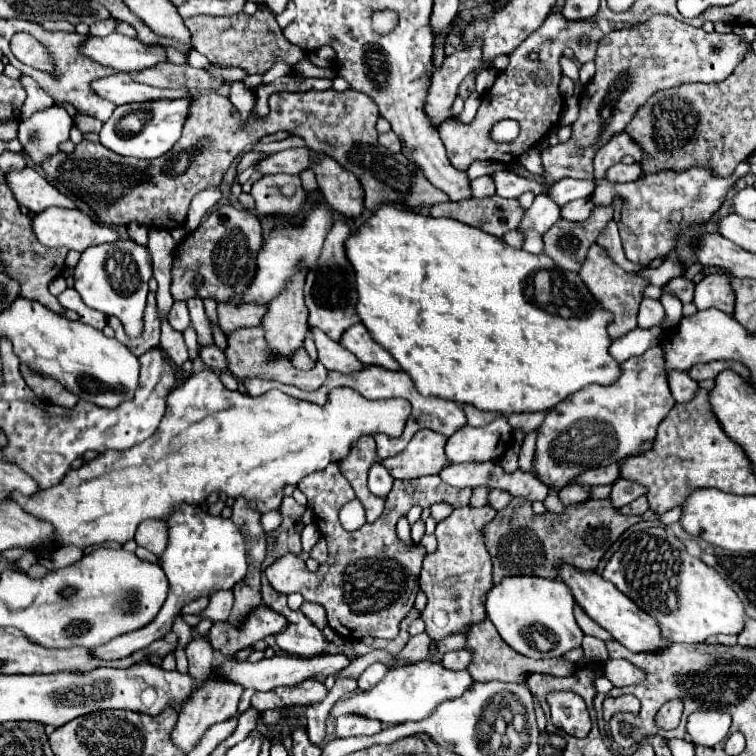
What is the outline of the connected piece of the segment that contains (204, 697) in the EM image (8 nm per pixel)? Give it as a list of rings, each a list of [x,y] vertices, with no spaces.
[[[209,678],[197,692],[193,692],[189,696],[189,700],[183,702],[181,710],[179,710],[179,720],[177,726],[171,734],[171,740],[183,750],[183,752],[191,752],[193,746],[199,742],[199,738],[209,730],[209,726],[213,726],[215,722],[223,722],[229,720],[237,714],[237,704],[239,698],[243,694],[243,686],[235,684],[235,682],[227,682],[221,678]]]

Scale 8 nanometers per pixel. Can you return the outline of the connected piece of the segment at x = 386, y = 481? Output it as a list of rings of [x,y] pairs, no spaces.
[[[377,460],[371,470],[369,470],[369,490],[377,496],[387,496],[389,490],[393,486],[393,476],[387,472],[385,466],[381,466],[381,462]]]

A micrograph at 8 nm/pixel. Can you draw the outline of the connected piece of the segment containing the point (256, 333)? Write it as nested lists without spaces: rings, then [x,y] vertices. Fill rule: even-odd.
[[[239,328],[233,330],[229,336],[229,348],[227,348],[227,360],[229,360],[229,372],[237,378],[263,378],[263,380],[279,380],[283,384],[293,384],[305,392],[313,392],[319,386],[323,386],[325,378],[327,378],[327,370],[323,368],[321,362],[317,362],[317,366],[309,372],[297,370],[293,368],[293,364],[289,360],[281,360],[281,356],[271,356],[269,350],[265,348],[265,336],[263,336],[263,328]]]

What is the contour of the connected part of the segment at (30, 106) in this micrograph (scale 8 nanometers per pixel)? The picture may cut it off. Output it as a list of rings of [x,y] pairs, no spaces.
[[[21,76],[21,82],[23,82],[25,90],[27,90],[27,100],[25,100],[23,108],[21,108],[21,114],[19,114],[20,121],[31,118],[31,114],[35,114],[37,110],[45,110],[45,108],[55,104],[53,96],[47,94],[35,80],[31,80],[31,78],[25,80],[25,76]]]

